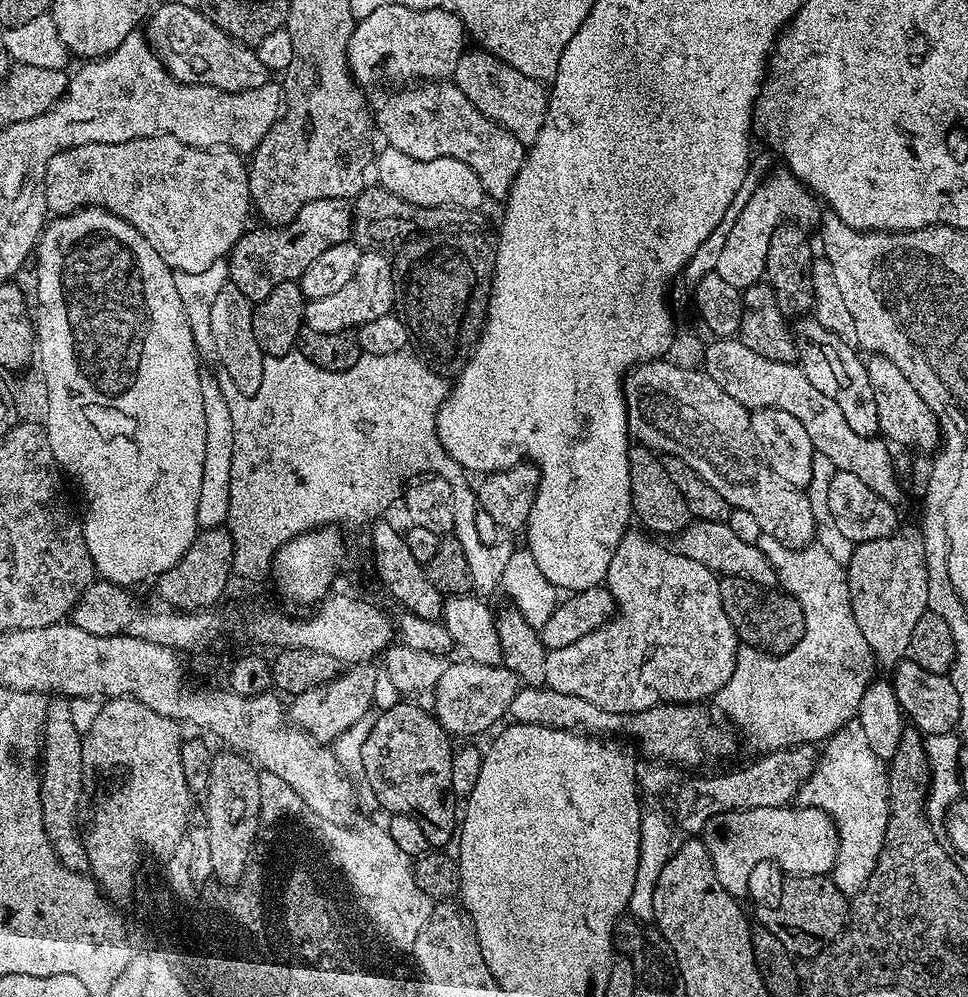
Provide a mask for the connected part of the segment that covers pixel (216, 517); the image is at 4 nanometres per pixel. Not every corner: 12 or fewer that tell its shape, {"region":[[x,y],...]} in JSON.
{"region":[[201,371],[206,458],[196,527],[219,528],[230,510],[230,406]]}

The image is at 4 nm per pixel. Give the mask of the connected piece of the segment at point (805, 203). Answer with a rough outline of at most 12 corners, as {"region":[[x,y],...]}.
{"region":[[788,167],[743,197],[714,270],[743,290],[761,283],[788,208],[812,208]]}

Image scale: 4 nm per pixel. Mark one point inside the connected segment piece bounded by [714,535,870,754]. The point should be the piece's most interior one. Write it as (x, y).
(805, 695)

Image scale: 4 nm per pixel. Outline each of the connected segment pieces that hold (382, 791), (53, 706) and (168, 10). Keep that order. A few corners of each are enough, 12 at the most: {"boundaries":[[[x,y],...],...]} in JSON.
{"boundaries":[[[392,704],[362,745],[385,813],[429,845],[458,832],[453,741],[431,711]],[[49,701],[39,802],[60,864],[90,870],[76,792],[82,735]],[[195,6],[151,9],[146,39],[181,84],[269,83],[255,47]]]}

